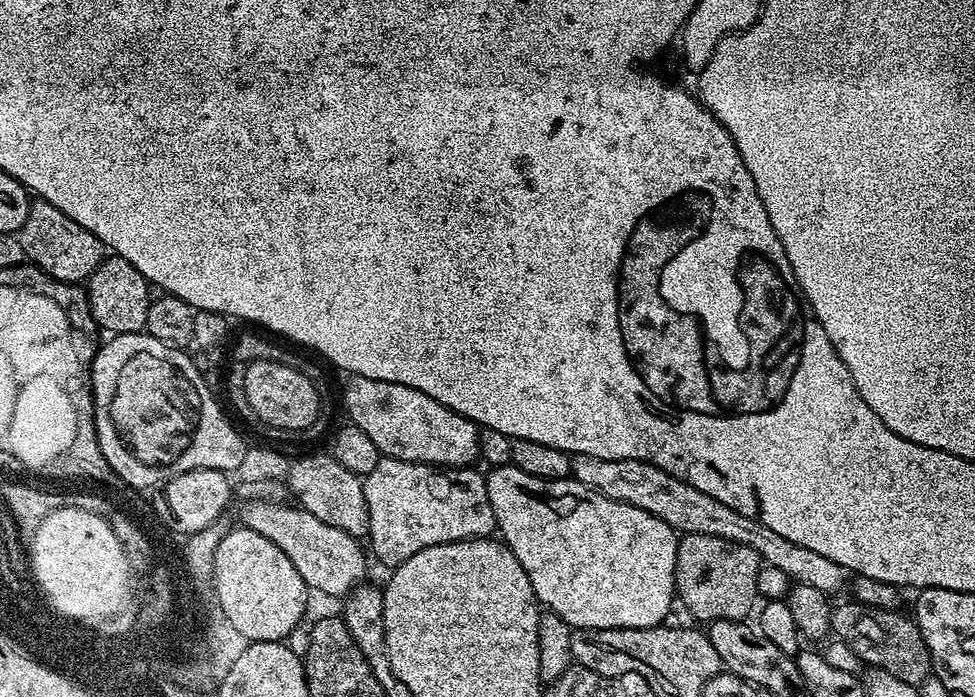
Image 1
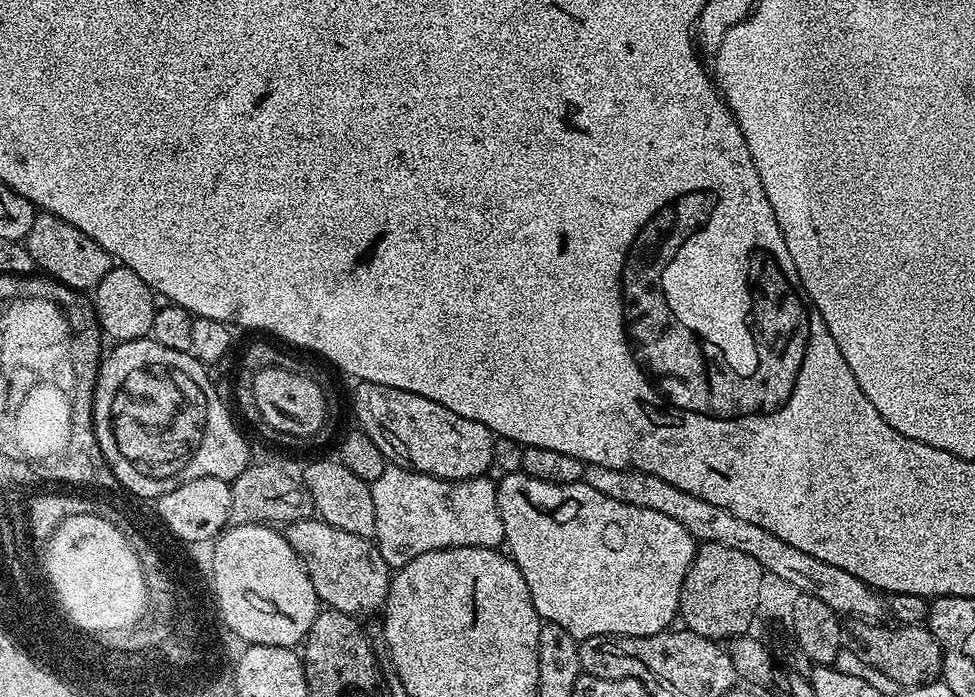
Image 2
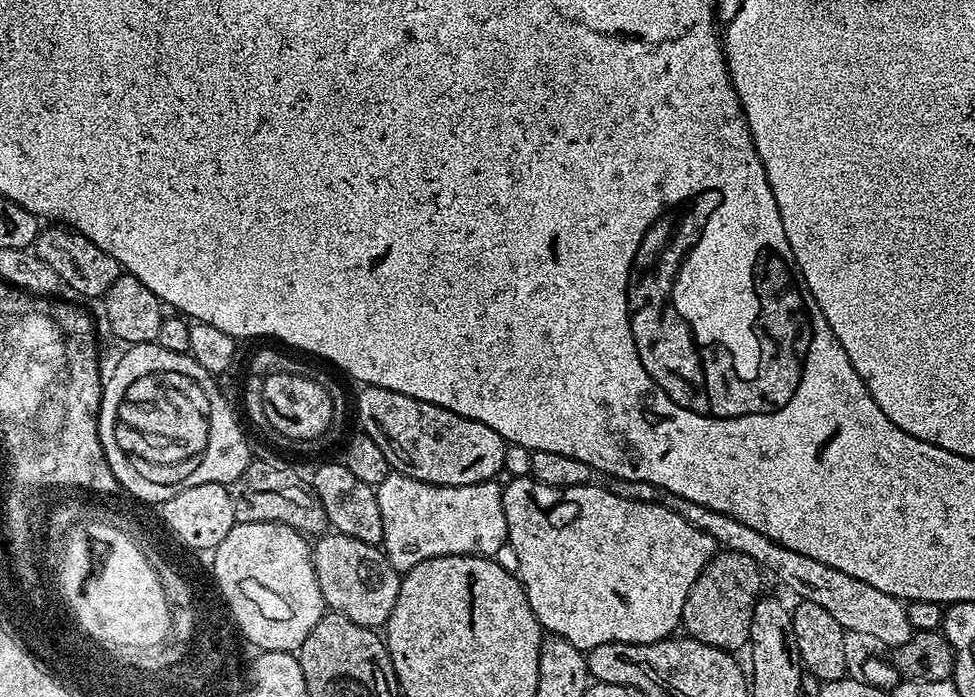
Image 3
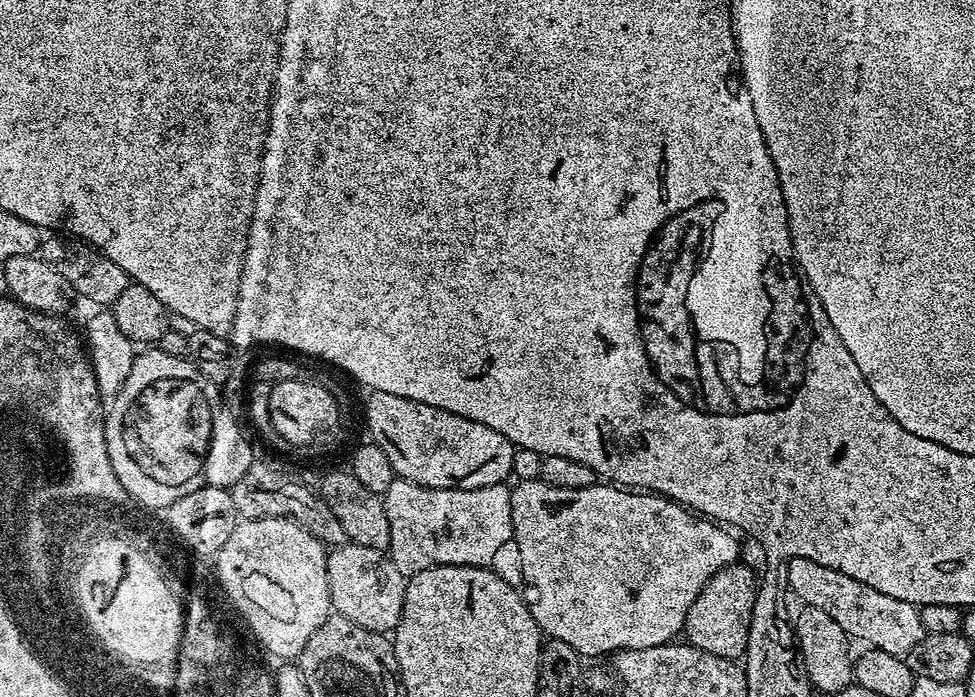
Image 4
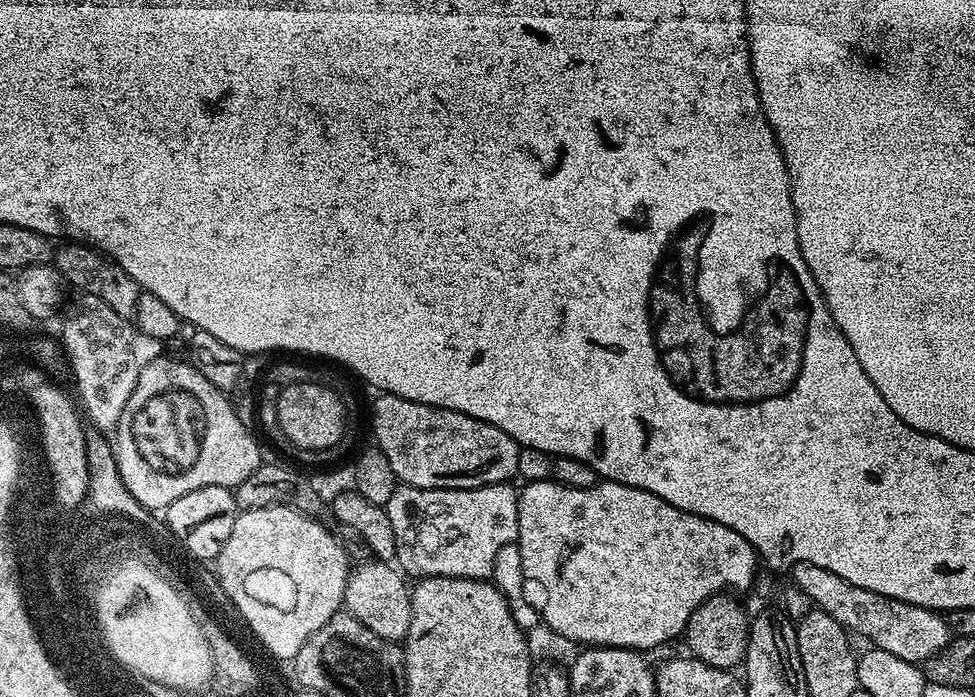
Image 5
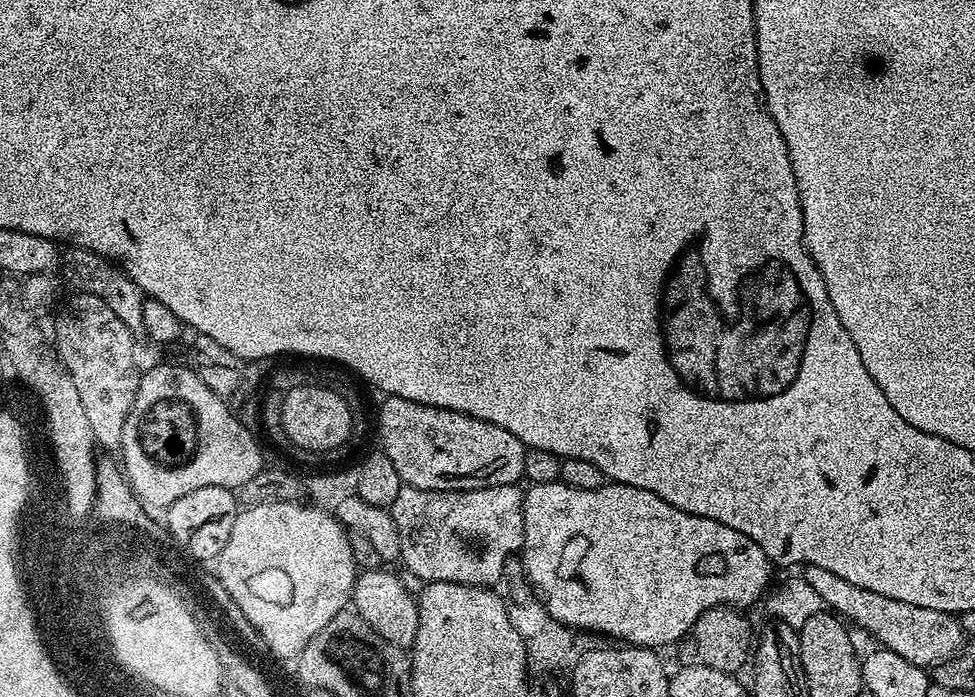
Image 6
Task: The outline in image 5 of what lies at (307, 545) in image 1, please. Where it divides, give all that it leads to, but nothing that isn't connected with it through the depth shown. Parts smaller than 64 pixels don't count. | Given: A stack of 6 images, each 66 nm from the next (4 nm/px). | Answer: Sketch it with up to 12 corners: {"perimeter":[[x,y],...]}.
{"perimeter":[[365,559],[347,573],[343,607],[393,642],[412,605],[391,563]]}

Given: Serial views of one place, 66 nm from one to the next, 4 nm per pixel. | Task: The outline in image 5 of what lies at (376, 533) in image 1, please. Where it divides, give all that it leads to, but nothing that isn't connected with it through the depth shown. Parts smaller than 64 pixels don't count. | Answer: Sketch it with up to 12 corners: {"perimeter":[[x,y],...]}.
{"perimeter":[[398,486],[386,506],[412,578],[488,580],[518,492]]}

